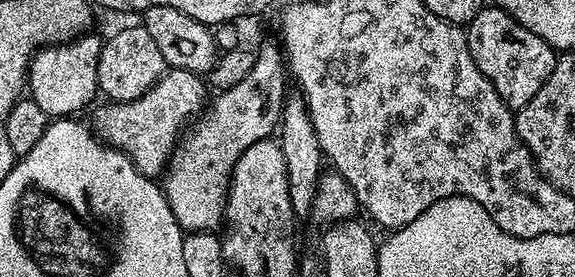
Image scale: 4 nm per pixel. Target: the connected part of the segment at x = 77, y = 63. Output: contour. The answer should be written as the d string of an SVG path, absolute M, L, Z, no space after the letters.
M89 31L71 41L63 41L59 45L46 45L45 48L37 50L37 54L29 62L27 93L32 101L43 107L50 119L65 119L70 115L77 115L80 109L85 109L92 103L93 96L98 96L97 68L102 44L102 38L97 38L93 31Z

